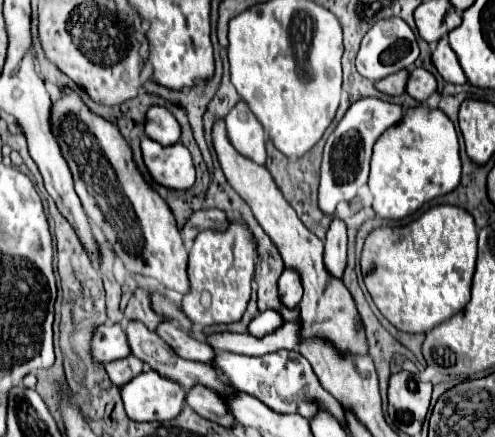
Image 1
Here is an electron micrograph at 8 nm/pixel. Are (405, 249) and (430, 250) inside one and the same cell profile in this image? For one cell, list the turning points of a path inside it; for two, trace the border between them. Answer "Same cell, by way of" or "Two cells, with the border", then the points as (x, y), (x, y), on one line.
Same cell, by way of (414, 255)

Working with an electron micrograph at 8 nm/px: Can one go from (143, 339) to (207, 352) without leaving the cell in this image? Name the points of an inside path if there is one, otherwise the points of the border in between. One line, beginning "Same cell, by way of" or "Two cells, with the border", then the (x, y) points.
Two cells, with the border (156, 331), (156, 334), (180, 358), (203, 362), (204, 364), (209, 363)

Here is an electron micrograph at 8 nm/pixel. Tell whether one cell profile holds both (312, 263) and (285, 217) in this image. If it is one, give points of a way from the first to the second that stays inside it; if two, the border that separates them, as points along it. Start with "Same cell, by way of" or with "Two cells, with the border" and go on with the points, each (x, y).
Same cell, by way of (294, 243)

